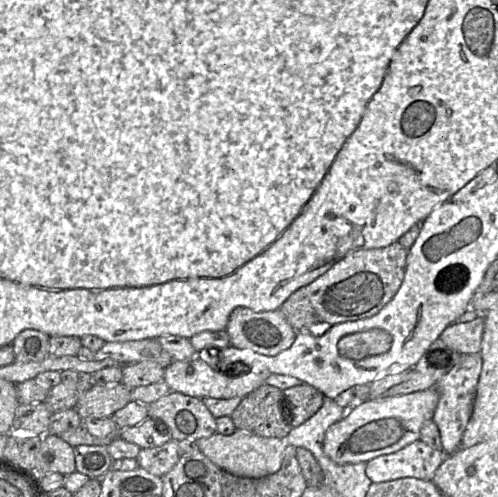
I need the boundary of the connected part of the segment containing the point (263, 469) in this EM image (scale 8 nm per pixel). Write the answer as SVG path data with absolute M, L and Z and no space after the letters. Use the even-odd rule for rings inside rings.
M238 429L231 435L222 435L217 432L208 438L195 441L200 452L215 465L234 476L243 478L262 478L277 472L281 467L287 446L284 439L261 437Z

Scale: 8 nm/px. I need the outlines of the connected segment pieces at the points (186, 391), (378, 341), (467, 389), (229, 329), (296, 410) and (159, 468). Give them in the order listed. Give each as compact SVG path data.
M196 356L189 360L172 361L165 368L163 381L169 386L170 392L179 392L187 396L215 399L230 399L234 397L244 397L265 383L267 377L271 375L266 372L245 373L244 375L232 377L219 370L211 368L207 363Z
M374 328L342 337L337 344L341 356L352 360L361 360L370 356L387 352L392 345L392 336L389 332Z
M479 353L461 355L453 368L443 375L435 385L439 400L432 419L439 429L442 450L445 454L453 453L461 443L463 433L473 411L481 370L482 358Z
M247 307L232 311L225 330L231 346L267 356L288 349L297 333L279 309L254 312Z
M300 383L283 390L283 400L289 423L298 427L312 417L322 406L325 396L315 387Z
M170 440L159 447L140 449L136 460L139 467L162 477L175 466L179 458L177 442Z

